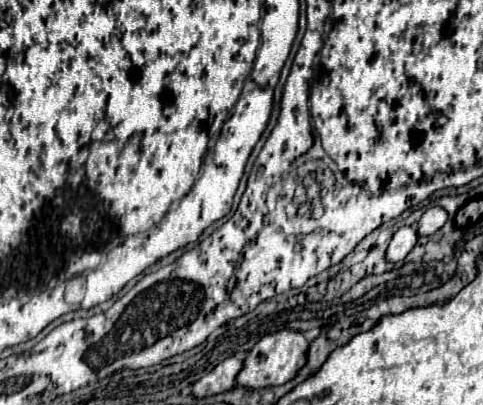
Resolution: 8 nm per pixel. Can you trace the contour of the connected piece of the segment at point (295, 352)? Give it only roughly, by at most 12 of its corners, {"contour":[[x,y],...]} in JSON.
{"contour":[[297,330],[261,338],[237,384],[281,386],[307,362],[309,340]]}

